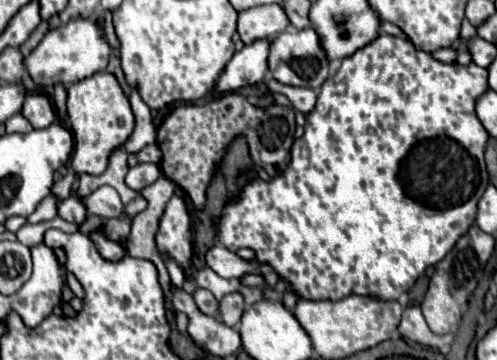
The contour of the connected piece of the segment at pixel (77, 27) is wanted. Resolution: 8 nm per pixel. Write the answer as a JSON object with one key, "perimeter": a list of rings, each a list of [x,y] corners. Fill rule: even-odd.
{"perimeter":[[[74,18],[66,26],[50,30],[40,44],[28,56],[24,56],[24,68],[36,86],[68,86],[96,72],[104,72],[108,66],[108,56],[110,44],[104,40],[104,28],[96,20]]]}

